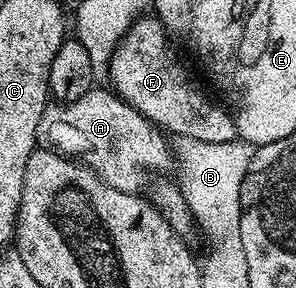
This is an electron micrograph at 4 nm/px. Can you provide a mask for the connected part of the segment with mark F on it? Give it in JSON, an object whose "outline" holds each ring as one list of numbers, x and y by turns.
{"outline":[[155,16,137,18,114,48,112,58,108,62,106,78,107,81,112,81,111,89,120,95,123,102,133,106,157,127,172,126,173,135,224,142,237,141,236,125,231,113,223,105,220,107,218,103,211,102,192,83,187,68,180,63,180,58,172,51,171,45,173,46,170,35,159,18]]}

